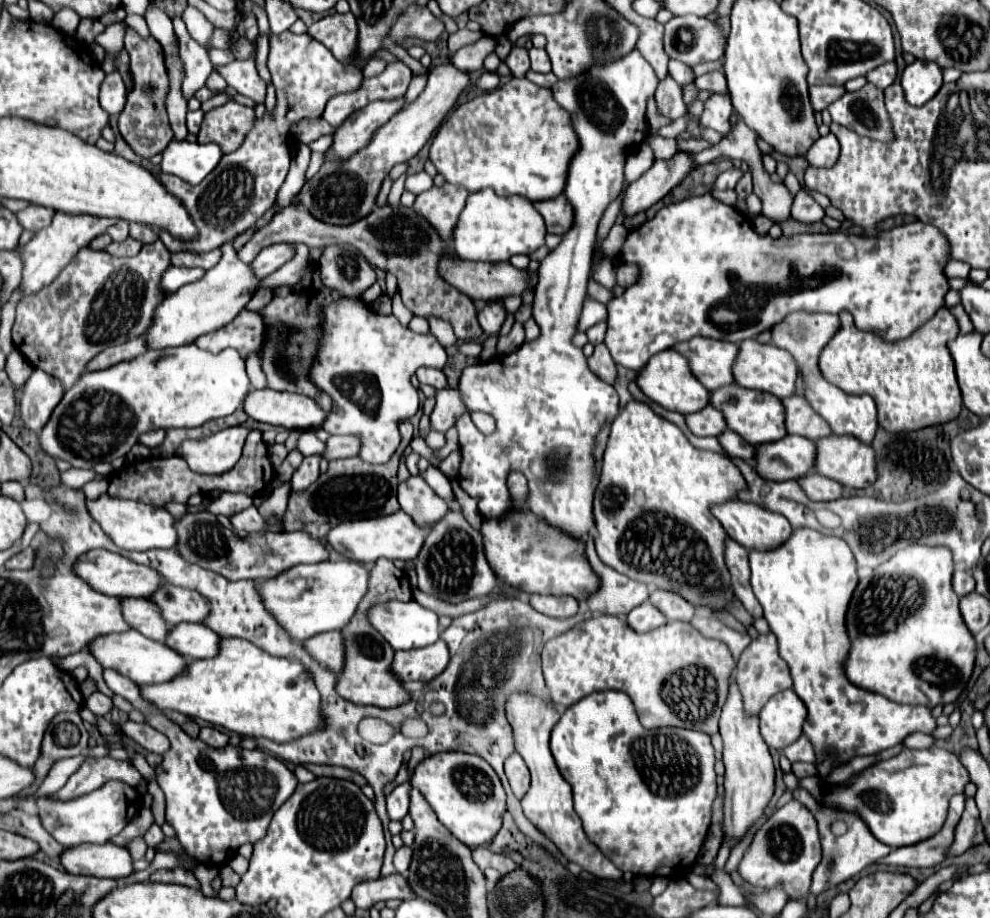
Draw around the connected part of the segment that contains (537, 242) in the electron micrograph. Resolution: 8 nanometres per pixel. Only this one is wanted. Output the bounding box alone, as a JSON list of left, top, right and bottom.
[452,188,546,262]

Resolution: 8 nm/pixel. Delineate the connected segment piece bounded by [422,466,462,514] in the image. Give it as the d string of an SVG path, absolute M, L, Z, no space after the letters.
M430 466L422 476L424 476L424 480L434 488L434 492L436 492L438 496L442 496L442 498L444 498L444 502L448 504L448 508L450 508L450 510L458 510L458 512L462 514L462 508L460 508L458 500L454 498L454 492L452 492L452 486L450 486L448 478L446 478L438 468Z

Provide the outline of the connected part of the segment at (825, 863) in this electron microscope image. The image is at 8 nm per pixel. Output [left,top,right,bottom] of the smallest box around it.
[810,804,892,896]

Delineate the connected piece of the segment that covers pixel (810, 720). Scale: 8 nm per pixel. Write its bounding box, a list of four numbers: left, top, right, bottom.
[750,528,936,764]

